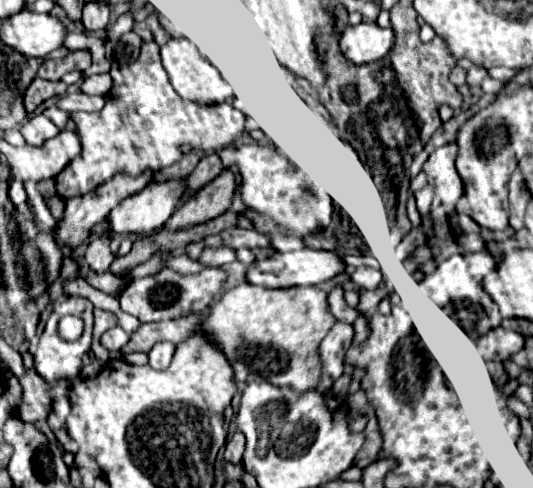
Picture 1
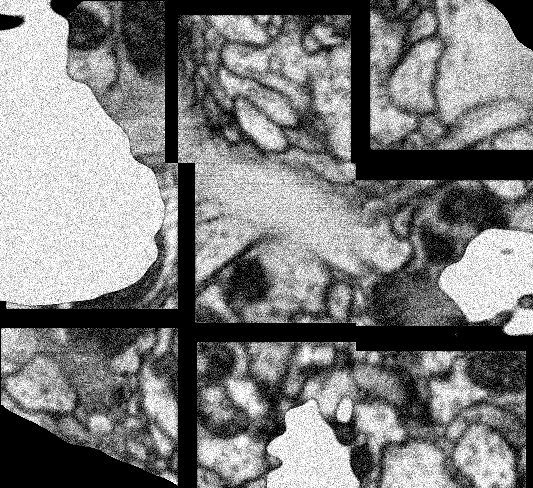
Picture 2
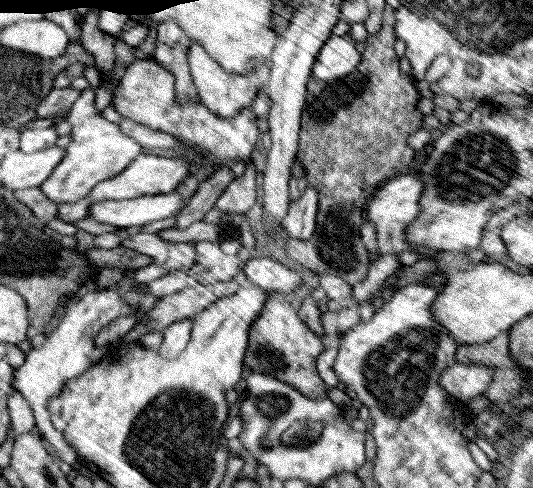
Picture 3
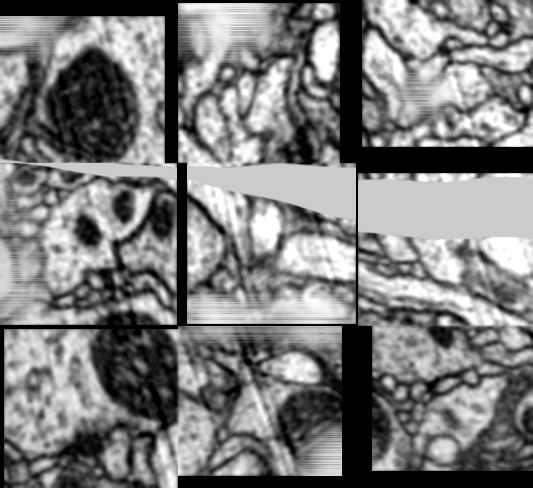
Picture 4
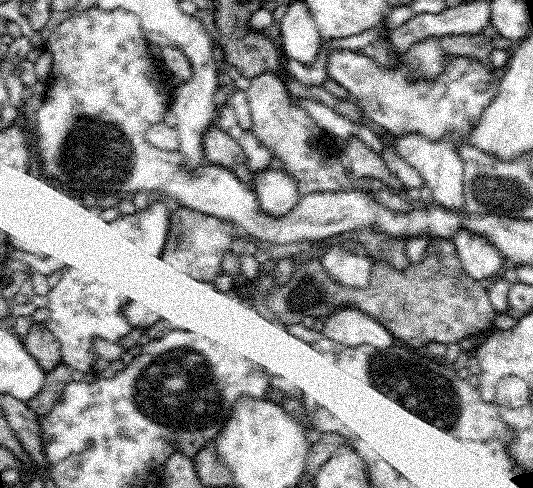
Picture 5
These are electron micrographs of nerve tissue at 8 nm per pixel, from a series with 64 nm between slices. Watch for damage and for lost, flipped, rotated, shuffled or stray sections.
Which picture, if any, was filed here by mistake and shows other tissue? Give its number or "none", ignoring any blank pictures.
none

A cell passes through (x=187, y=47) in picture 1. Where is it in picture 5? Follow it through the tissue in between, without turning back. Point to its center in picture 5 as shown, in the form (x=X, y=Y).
(x=439, y=168)

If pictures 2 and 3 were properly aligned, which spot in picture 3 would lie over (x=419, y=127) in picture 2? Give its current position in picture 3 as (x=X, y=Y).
(x=256, y=112)

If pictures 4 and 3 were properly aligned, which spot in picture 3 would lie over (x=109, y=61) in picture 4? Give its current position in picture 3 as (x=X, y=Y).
(x=132, y=431)

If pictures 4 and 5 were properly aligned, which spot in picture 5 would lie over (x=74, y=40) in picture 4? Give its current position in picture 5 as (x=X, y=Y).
(x=54, y=107)

